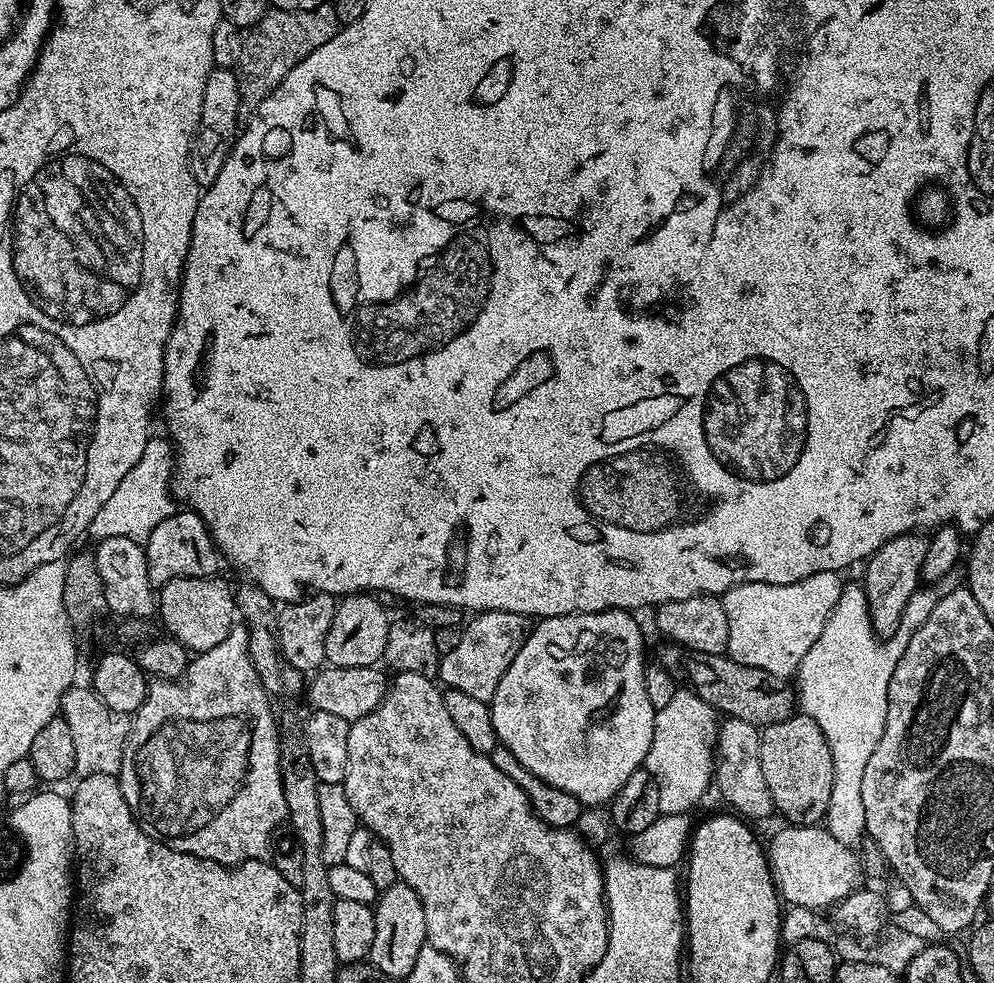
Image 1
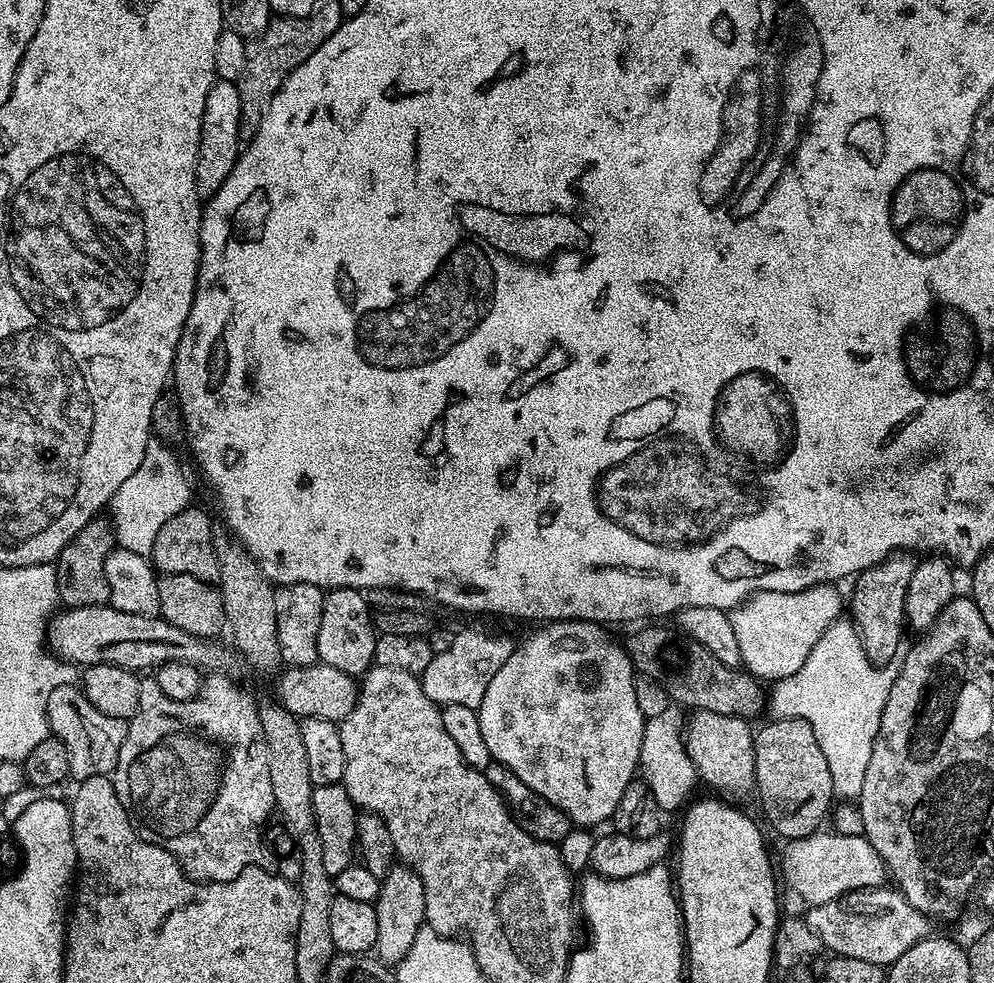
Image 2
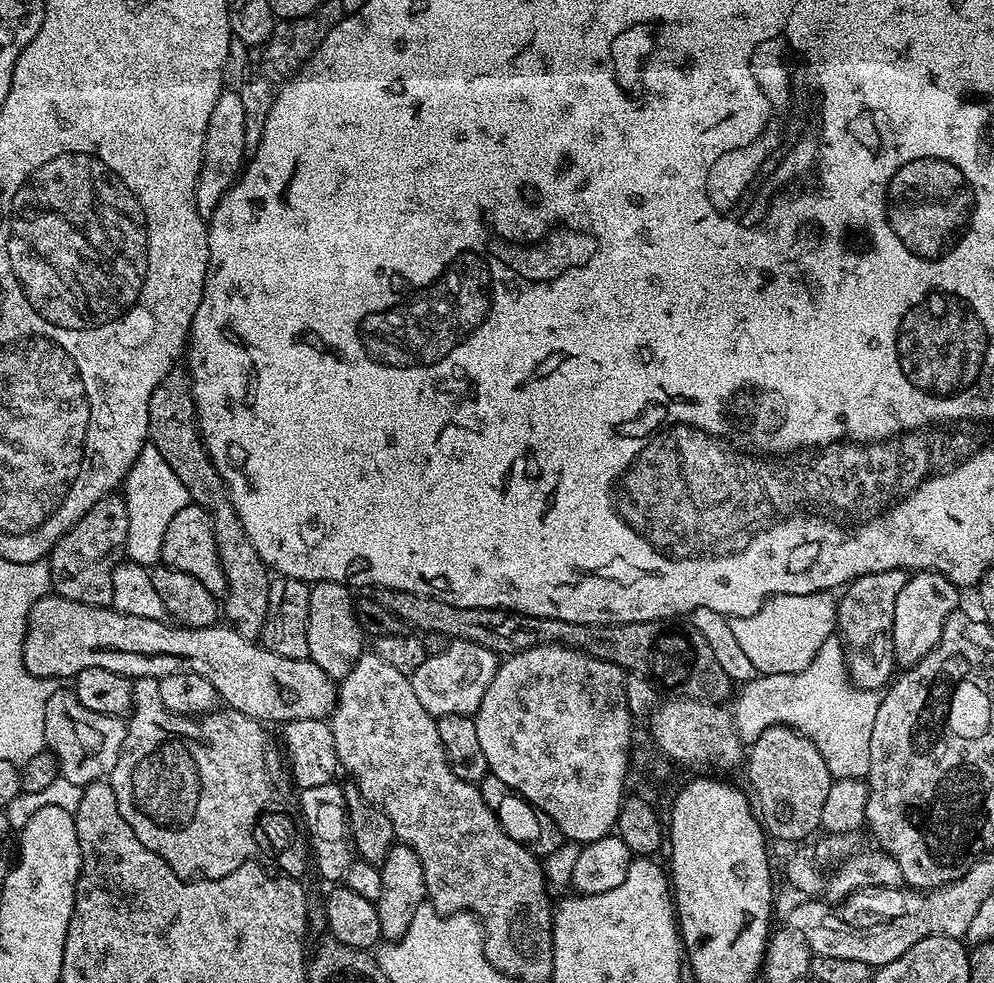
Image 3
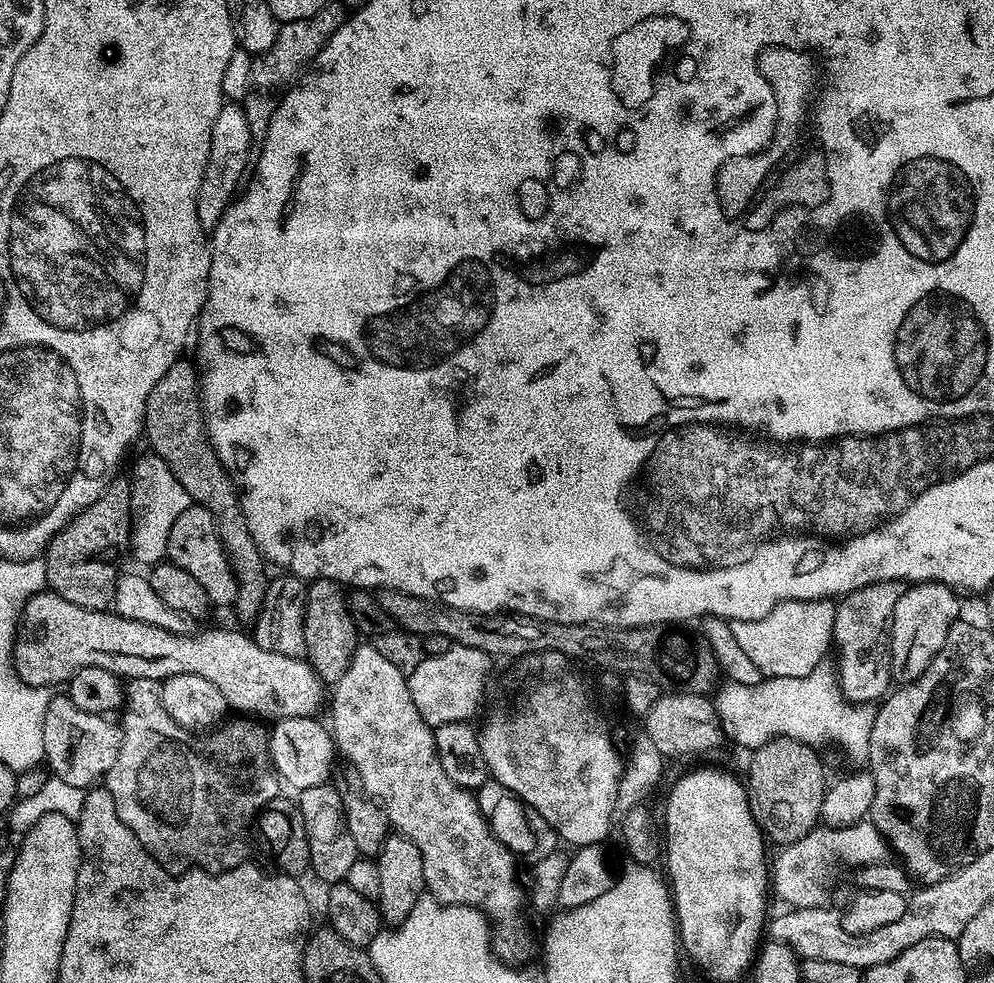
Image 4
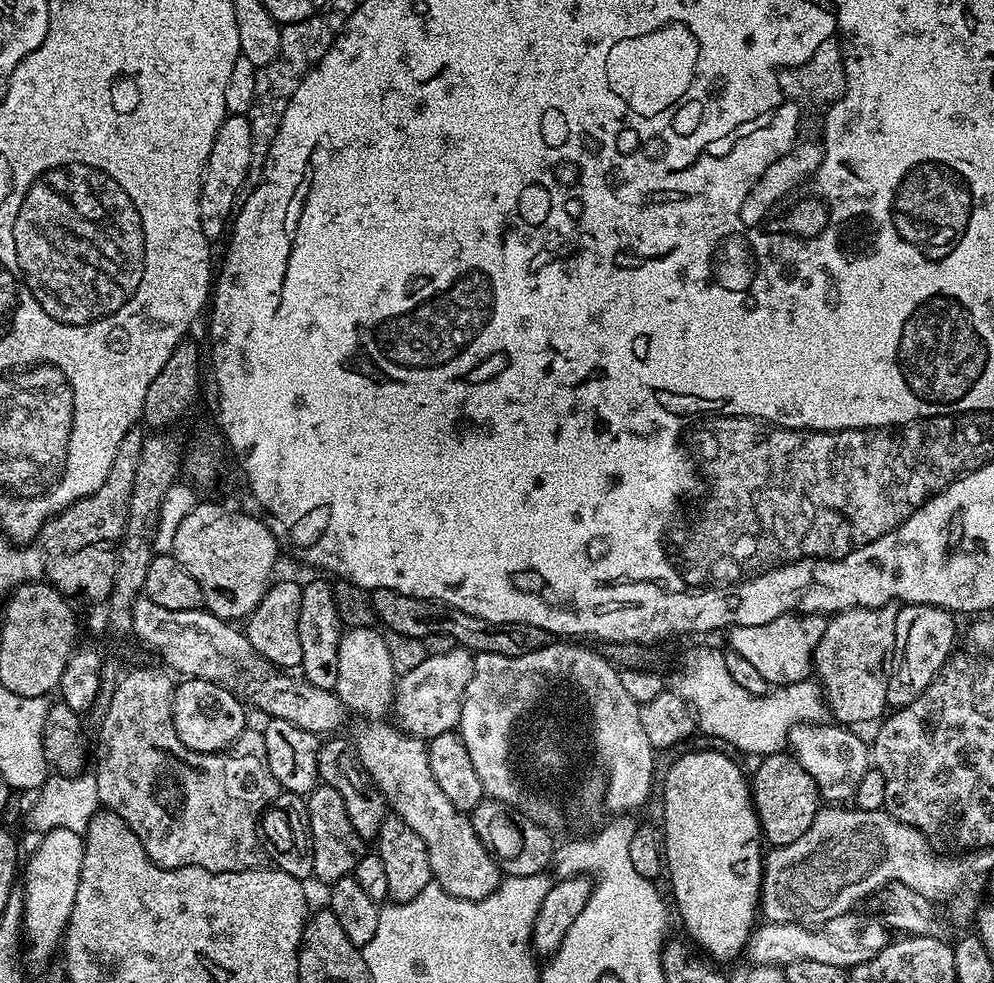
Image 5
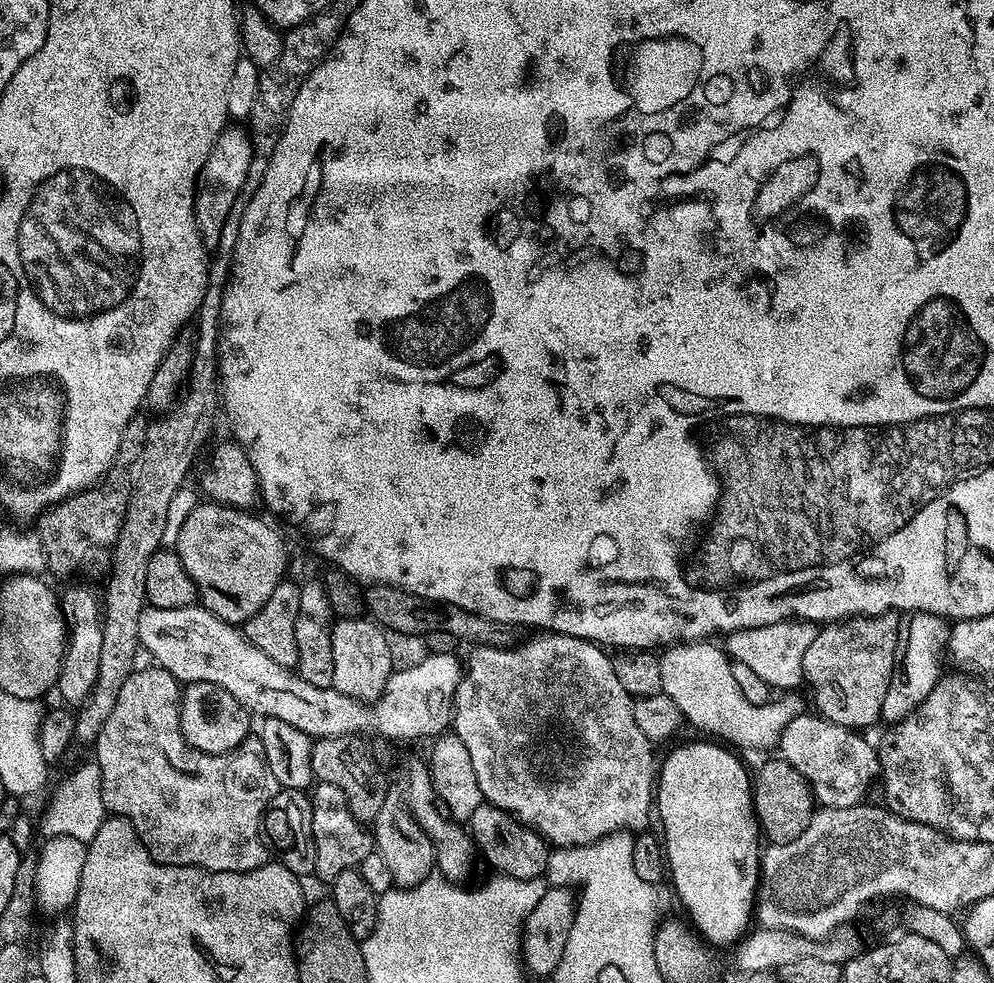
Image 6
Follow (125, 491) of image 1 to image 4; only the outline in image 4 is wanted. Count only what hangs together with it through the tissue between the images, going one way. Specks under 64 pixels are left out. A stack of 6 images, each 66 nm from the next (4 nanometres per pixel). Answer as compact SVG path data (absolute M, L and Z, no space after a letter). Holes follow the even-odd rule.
M146 452L146 455L137 460L133 472L130 472L130 479L135 514L130 537L132 555L151 568L167 557L170 528L174 526L175 519L190 508L192 503L182 484L174 478L173 472L153 452Z

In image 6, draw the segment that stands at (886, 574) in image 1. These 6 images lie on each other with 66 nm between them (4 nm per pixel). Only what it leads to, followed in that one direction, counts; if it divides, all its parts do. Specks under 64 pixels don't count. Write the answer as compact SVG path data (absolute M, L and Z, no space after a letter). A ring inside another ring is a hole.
M883 612L877 616L853 616L847 620L829 623L817 631L814 642L806 649L806 658L802 658L804 684L812 691L812 704L824 719L843 728L865 730L880 720L882 698L890 686L892 671L896 665L898 638L902 627L899 612Z

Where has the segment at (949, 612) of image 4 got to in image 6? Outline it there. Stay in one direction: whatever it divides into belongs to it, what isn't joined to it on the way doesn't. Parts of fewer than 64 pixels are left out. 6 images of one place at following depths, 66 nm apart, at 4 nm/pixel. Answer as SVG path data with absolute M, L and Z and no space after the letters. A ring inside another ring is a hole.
M913 612L907 617L906 623L900 629L896 665L890 678L890 686L886 690L886 698L882 698L880 720L886 722L885 725L891 726L905 720L932 693L934 686L941 680L940 656L942 660L949 631L949 621L942 616Z

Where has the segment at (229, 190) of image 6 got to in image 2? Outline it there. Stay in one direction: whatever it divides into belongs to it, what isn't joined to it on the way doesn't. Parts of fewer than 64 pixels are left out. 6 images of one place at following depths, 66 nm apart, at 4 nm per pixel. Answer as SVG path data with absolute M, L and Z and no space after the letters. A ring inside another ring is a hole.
M217 79L210 94L206 94L206 110L202 114L200 149L196 159L196 192L201 201L206 202L222 190L222 182L230 178L230 170L234 170L241 151L240 90L233 81Z

